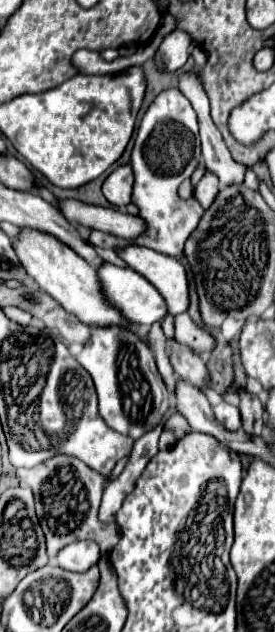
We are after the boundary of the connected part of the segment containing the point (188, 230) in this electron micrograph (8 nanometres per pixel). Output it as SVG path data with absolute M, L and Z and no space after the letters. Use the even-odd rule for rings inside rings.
M177 87L161 91L141 121L131 153L131 169L135 175L131 201L139 207L139 217L147 223L147 231L133 241L135 245L143 245L171 257L183 255L183 243L195 231L203 209L195 199L181 201L177 187L193 175L199 161L199 127L189 99Z

